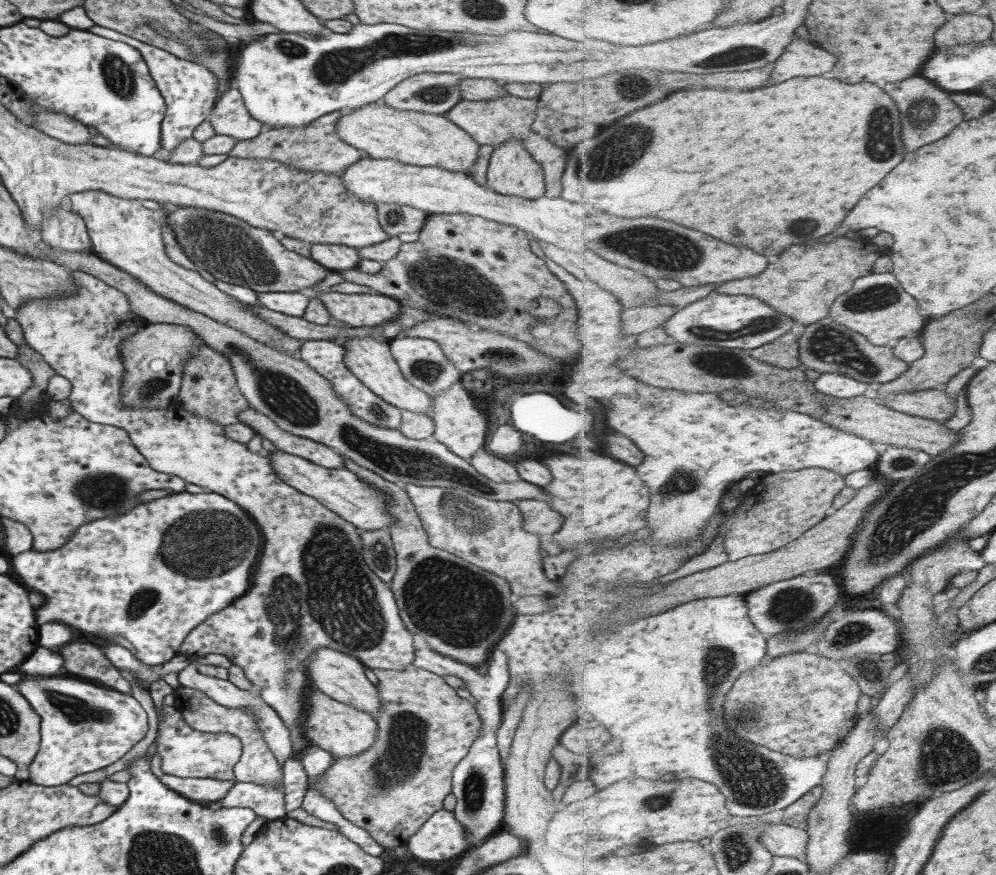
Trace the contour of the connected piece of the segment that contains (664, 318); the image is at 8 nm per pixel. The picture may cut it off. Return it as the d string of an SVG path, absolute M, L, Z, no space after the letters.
M671 305L626 308L621 312L621 334L631 336L660 327L676 314L679 307Z

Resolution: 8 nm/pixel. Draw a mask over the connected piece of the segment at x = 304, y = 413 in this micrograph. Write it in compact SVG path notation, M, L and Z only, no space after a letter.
M52 250L51 254L42 254L39 258L53 262L58 266L63 266L67 271L77 270L87 273L101 280L105 285L122 292L127 297L127 300L129 300L131 311L134 312L135 316L139 316L139 318L146 323L173 324L189 327L199 340L203 341L209 348L219 351L219 354L229 359L234 372L233 376L235 376L236 386L239 392L245 397L245 400L247 400L249 407L264 414L267 418L270 418L281 430L293 436L308 438L313 442L324 444L341 456L350 458L356 465L371 470L373 474L380 476L383 480L396 483L400 486L414 484L418 488L456 489L473 498L487 499L488 501L511 501L514 503L518 500L537 499L547 502L547 494L545 494L541 488L537 488L537 486L533 486L533 484L529 484L524 480L519 479L515 482L493 482L481 476L468 461L453 454L450 450L447 450L447 447L440 442L407 438L397 429L379 428L369 422L363 422L361 418L357 418L354 414L350 413L348 406L338 398L338 394L335 394L335 391L333 391L331 383L323 379L320 374L317 374L301 359L280 353L263 343L258 343L245 333L214 322L203 314L188 310L186 307L172 302L172 300L159 296L157 293L141 285L141 283L131 275L114 268L107 262L101 261L93 253Z

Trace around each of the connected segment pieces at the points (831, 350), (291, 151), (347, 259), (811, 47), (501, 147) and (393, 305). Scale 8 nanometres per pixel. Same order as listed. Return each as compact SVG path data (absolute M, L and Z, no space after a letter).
M831 317L807 326L798 343L804 368L811 368L820 374L839 372L873 386L893 382L910 368L908 362L894 353L894 344L877 346L866 335L839 324Z
M341 109L325 114L299 129L264 129L253 138L236 141L235 146L228 154L244 159L275 160L297 170L338 174L346 166L352 165L355 161L366 156L363 151L357 150L337 138L334 129L335 121L348 111L348 109Z
M312 244L309 257L328 271L356 268L359 256L355 249L340 244Z
M795 34L787 48L779 55L775 64L769 86L781 84L795 76L821 76L831 72L838 58L828 50L821 49L812 41L804 41Z
M507 139L492 148L486 169L486 181L490 190L502 195L535 201L544 194L541 165L527 152L519 139Z
M331 291L317 293L319 302L325 306L330 323L353 328L381 325L393 321L399 315L402 302L387 295L341 294Z

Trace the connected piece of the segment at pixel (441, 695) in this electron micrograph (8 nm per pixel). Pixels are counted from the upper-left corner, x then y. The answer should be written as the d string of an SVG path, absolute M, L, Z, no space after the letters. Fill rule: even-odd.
M413 664L406 666L405 670L379 670L373 668L372 672L377 677L376 691L380 700L378 714L387 714L387 716L379 715L378 717L379 720L387 718L387 728L391 730L377 732L375 734L375 742L367 750L363 750L363 753L351 756L351 758L334 759L331 766L327 767L325 772L322 772L318 776L319 778L317 778L313 789L317 789L321 793L321 796L329 799L345 820L366 830L377 844L380 844L384 849L395 848L395 846L406 846L407 837L411 836L434 812L437 812L443 806L443 799L451 791L452 770L467 755L470 745L474 742L477 729L479 729L480 718L474 709L475 706L457 696L455 689L451 688L444 681L444 678L438 674L429 672Z

